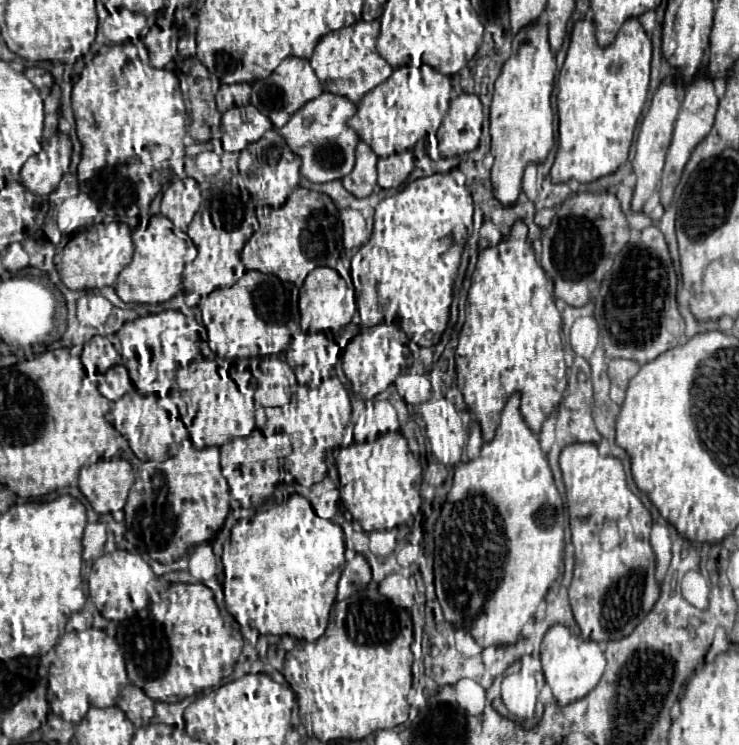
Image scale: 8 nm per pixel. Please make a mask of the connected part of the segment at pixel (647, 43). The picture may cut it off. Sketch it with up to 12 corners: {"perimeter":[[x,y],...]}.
{"perimeter":[[629,18],[609,48],[577,20],[559,74],[553,182],[629,156],[651,40]]}

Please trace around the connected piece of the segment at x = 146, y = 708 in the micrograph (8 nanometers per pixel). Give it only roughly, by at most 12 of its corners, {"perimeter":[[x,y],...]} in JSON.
{"perimeter":[[127,684],[117,706],[137,726],[155,716],[155,702]]}

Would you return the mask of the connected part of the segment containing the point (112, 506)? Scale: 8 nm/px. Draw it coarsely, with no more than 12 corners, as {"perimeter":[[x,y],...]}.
{"perimeter":[[100,459],[79,472],[79,490],[99,514],[123,510],[135,472]]}

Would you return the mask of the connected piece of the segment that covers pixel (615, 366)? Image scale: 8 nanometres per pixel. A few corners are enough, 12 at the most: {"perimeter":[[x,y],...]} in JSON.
{"perimeter":[[609,360],[609,378],[619,388],[639,372],[633,360]]}

